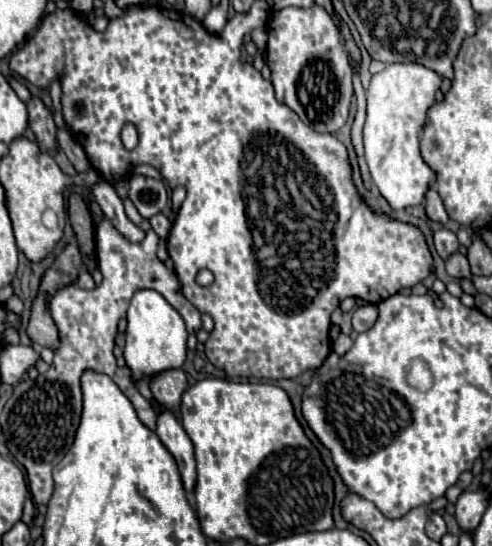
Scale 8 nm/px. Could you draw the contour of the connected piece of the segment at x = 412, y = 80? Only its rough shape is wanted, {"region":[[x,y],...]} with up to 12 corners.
{"region":[[391,63],[367,89],[369,175],[391,209],[425,203],[421,133],[441,75]]}

